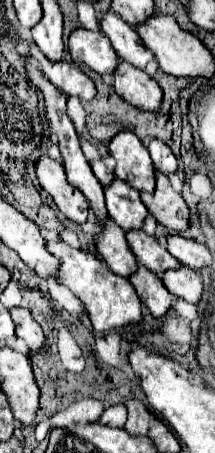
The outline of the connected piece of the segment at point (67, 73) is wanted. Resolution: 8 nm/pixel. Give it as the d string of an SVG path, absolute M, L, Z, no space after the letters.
M20 30L22 36L28 40L30 44L30 56L40 64L40 70L42 74L60 90L64 90L68 96L78 96L80 100L92 100L94 94L96 94L96 88L94 88L94 82L82 72L78 70L72 62L66 62L66 60L58 60L58 62L52 62L48 60L34 44L32 36L30 36L30 30Z

